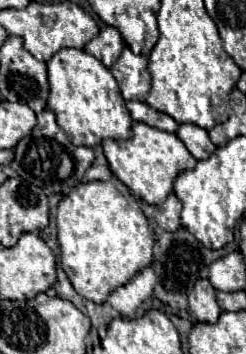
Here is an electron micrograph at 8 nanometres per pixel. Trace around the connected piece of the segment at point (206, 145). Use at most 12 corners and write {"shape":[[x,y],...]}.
{"shape":[[181,124],[177,136],[193,158],[203,160],[215,152],[207,130]]}

